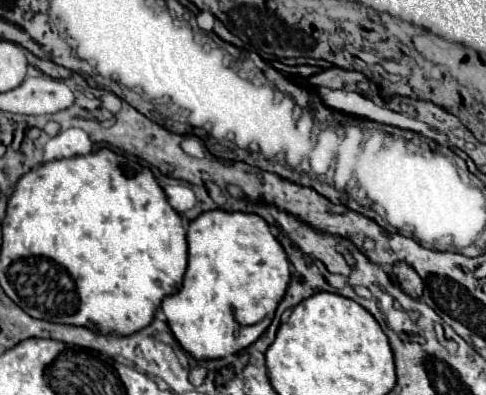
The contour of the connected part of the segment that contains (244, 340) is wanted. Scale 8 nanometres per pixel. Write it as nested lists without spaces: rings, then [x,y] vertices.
[[[210,210],[202,212],[188,226],[188,268],[184,282],[176,294],[162,300],[162,310],[174,338],[194,360],[226,358],[248,348],[268,330],[274,312],[286,294],[288,282],[290,262],[286,252],[260,216]]]

